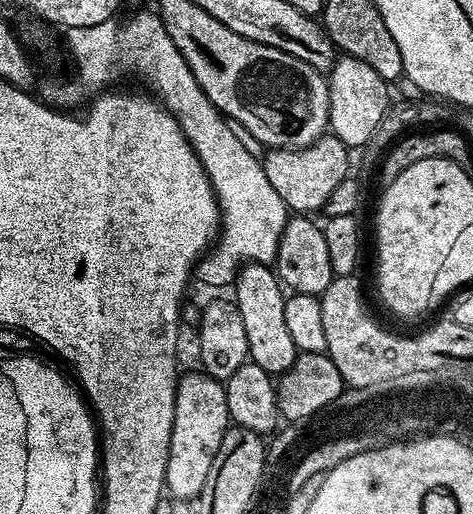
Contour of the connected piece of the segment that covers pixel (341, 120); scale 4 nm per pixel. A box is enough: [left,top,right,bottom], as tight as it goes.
[327,55,390,147]

